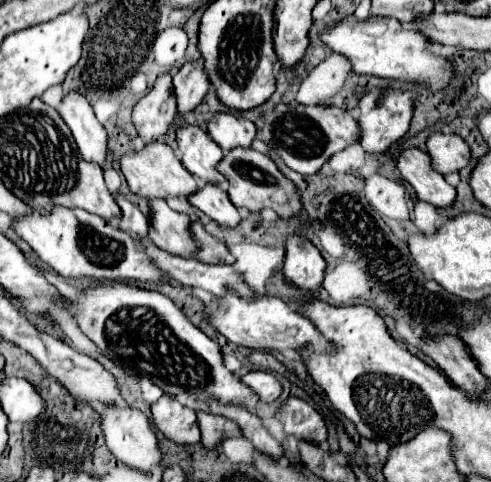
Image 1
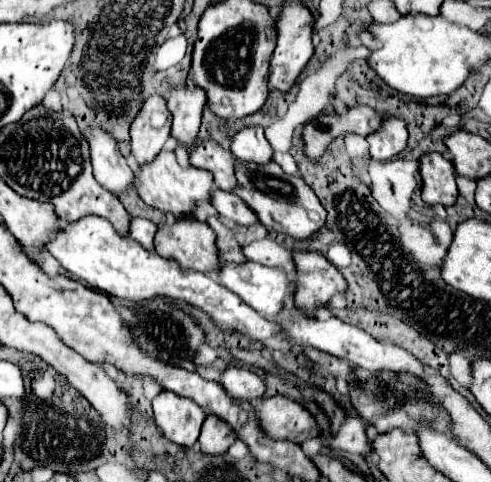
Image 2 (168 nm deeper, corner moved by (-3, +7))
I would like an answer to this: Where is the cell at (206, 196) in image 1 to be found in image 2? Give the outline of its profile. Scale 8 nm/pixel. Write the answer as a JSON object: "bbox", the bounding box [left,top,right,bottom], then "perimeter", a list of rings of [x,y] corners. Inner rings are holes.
{"bbox":[211,189,257,225],"perimeter":[[[215,189],[211,193],[211,205],[219,211],[221,217],[231,219],[237,225],[251,225],[257,221],[251,209],[247,209],[247,205],[243,205],[243,201],[239,201],[239,197],[235,197],[231,191]]]}

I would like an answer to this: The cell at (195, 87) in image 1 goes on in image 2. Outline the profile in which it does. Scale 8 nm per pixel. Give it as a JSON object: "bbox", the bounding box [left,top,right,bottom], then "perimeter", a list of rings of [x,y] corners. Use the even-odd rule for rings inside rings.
{"bbox":[167,85,207,147],"perimeter":[[[175,85],[167,97],[167,107],[173,115],[171,135],[177,143],[191,147],[195,143],[199,125],[201,125],[201,111],[207,103],[207,95],[197,85]]]}

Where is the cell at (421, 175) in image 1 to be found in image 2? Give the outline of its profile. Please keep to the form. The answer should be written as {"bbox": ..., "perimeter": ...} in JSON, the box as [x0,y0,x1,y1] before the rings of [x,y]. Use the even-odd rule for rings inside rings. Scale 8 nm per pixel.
{"bbox":[419,153,459,205],"perimeter":[[[425,153],[419,159],[419,173],[423,179],[423,201],[427,205],[453,205],[459,189],[455,183],[455,169],[441,153]]]}

